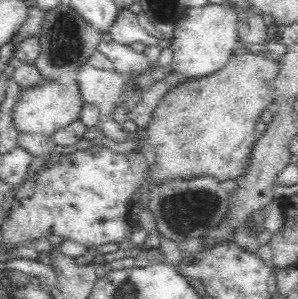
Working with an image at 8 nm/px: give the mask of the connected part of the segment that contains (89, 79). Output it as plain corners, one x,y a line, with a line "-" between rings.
88,64
84,65
75,80
81,84
81,95
85,104
99,109
97,124
106,137
115,142
134,139
136,134
129,134
113,119
115,102
123,96
125,78
114,70
103,71

